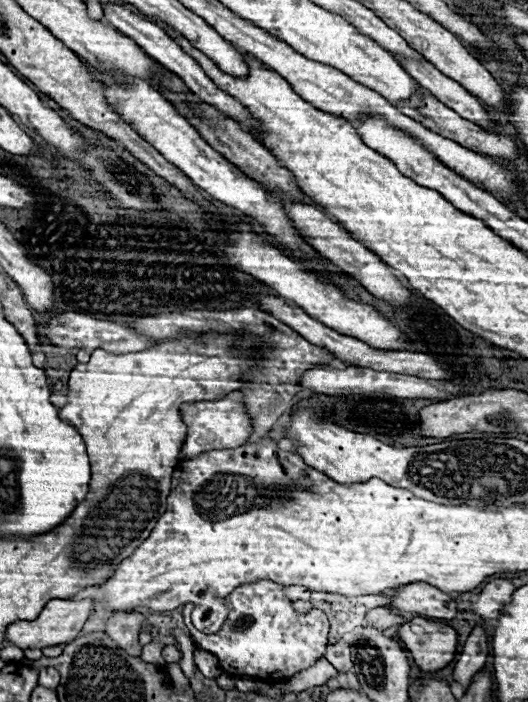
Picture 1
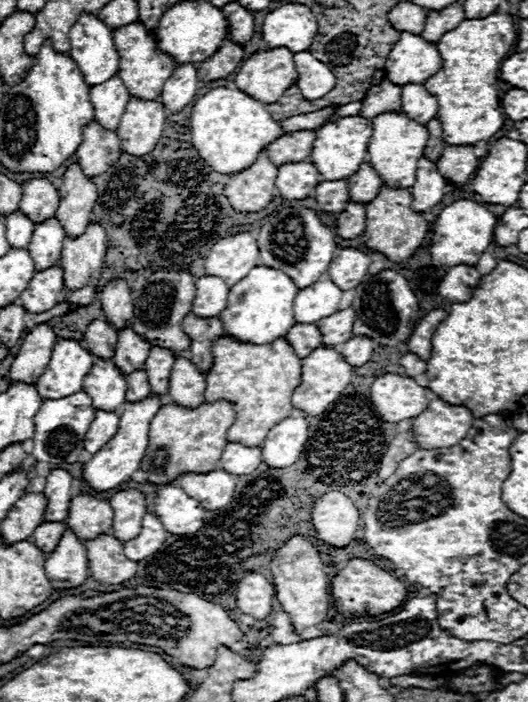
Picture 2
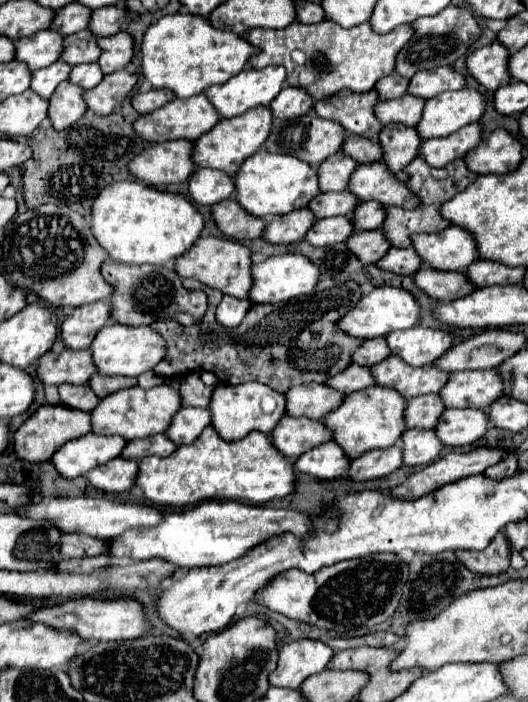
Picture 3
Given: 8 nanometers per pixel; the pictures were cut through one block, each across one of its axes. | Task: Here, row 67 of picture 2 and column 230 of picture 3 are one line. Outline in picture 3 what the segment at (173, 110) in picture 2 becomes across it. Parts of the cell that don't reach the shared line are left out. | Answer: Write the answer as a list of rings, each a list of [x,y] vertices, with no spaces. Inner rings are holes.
[[[198,168],[188,178],[188,196],[200,206],[212,206],[234,194],[234,178],[218,170]]]

